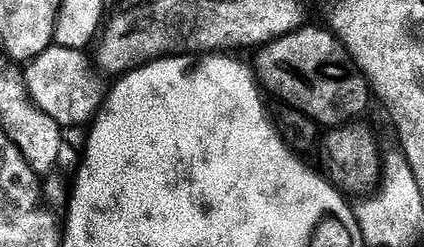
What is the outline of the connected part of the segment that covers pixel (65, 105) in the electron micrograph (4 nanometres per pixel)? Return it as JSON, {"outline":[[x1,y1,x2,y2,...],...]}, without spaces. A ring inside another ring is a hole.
{"outline":[[53,47,42,51,42,55,38,55,27,66,26,78,28,96,35,106,46,117,56,120,61,127,87,126,100,112,106,100,105,78,96,68,93,58,78,49]]}

